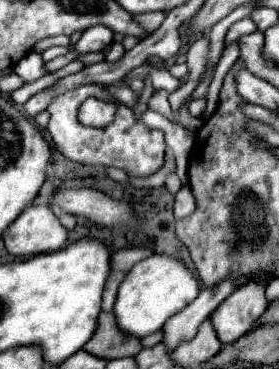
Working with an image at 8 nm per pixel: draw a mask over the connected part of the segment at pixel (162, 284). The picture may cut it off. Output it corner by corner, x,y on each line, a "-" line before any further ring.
154,253
148,259
136,263
134,269
124,277
114,303
116,325
122,333
142,339
150,333
160,331
164,321
174,313
182,311
188,303
192,303
198,293
198,281
184,267
184,263
180,263
176,257

